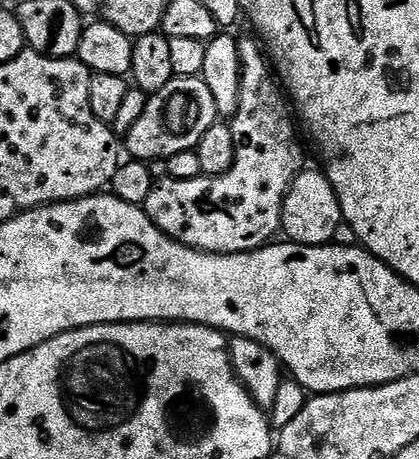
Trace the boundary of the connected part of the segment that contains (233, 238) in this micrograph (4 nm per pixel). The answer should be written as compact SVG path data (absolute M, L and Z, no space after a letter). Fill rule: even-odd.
M241 36L240 43L240 94L238 95L238 107L236 113L230 118L232 126L232 134L234 135L234 143L236 146L236 162L230 167L230 171L218 174L217 177L199 176L194 179L186 179L185 181L174 181L171 179L157 180L153 184L150 195L144 200L142 206L148 218L150 218L159 229L168 237L173 237L175 241L180 241L184 245L189 245L192 249L200 249L204 253L250 253L254 249L260 249L262 246L269 244L273 240L275 233L281 232L282 211L284 210L284 200L290 191L290 187L294 183L294 179L305 168L304 149L300 146L300 137L296 134L296 125L298 129L298 121L294 116L293 106L290 104L289 98L286 96L285 90L278 84L277 78L274 76L274 70L270 64L269 58L266 56L265 50L262 48L259 40L251 41L248 37Z

